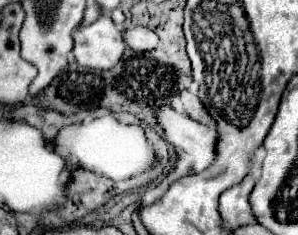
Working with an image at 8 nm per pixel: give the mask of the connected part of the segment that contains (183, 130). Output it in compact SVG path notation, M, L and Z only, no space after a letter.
M160 108L160 110L156 112L156 120L158 120L158 124L164 128L164 138L174 146L174 150L176 150L176 154L178 154L178 164L176 164L176 168L162 180L162 184L152 186L152 188L146 188L146 192L144 192L142 200L140 200L140 208L142 208L142 206L150 206L150 204L154 204L156 200L160 200L160 196L166 194L166 190L170 188L170 184L172 184L174 180L180 180L182 176L198 174L198 172L206 170L206 168L216 160L214 148L216 148L218 132L216 132L214 126L204 126L204 124L200 124L200 122L196 122L196 120L192 120L192 118L188 118L186 114L176 112L174 108Z

